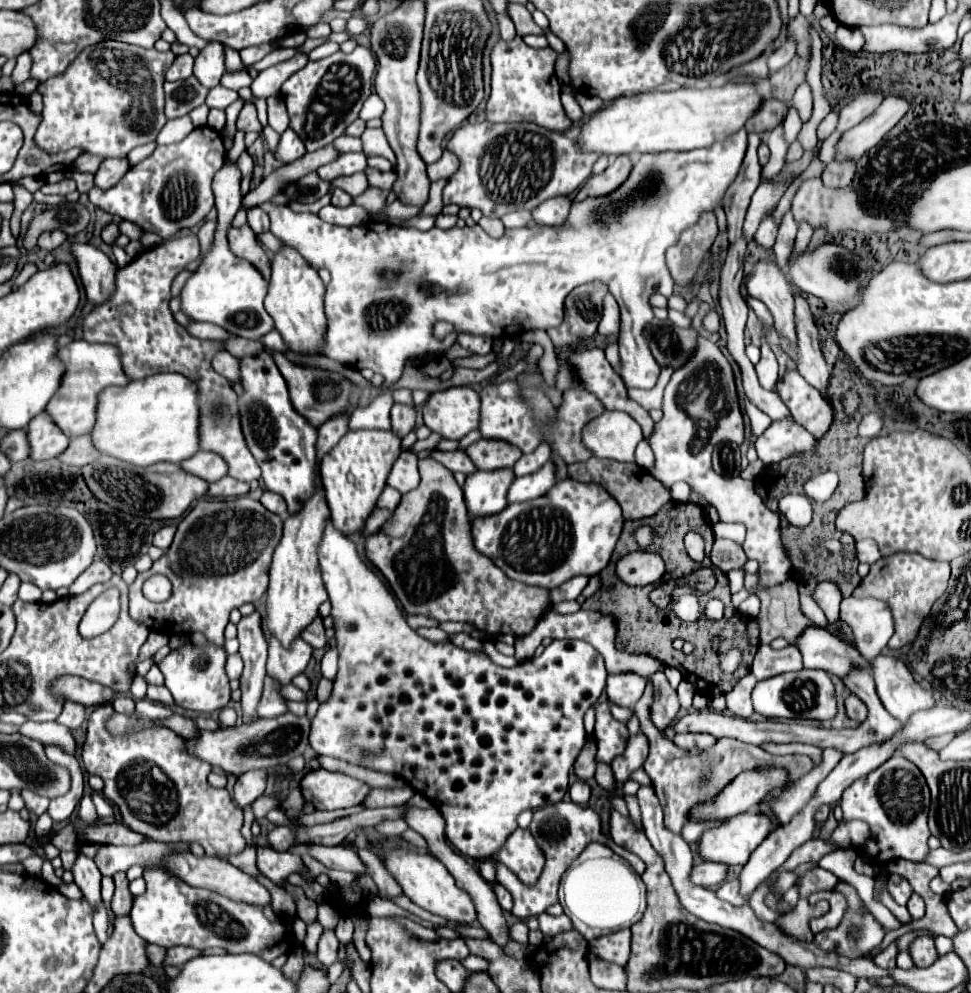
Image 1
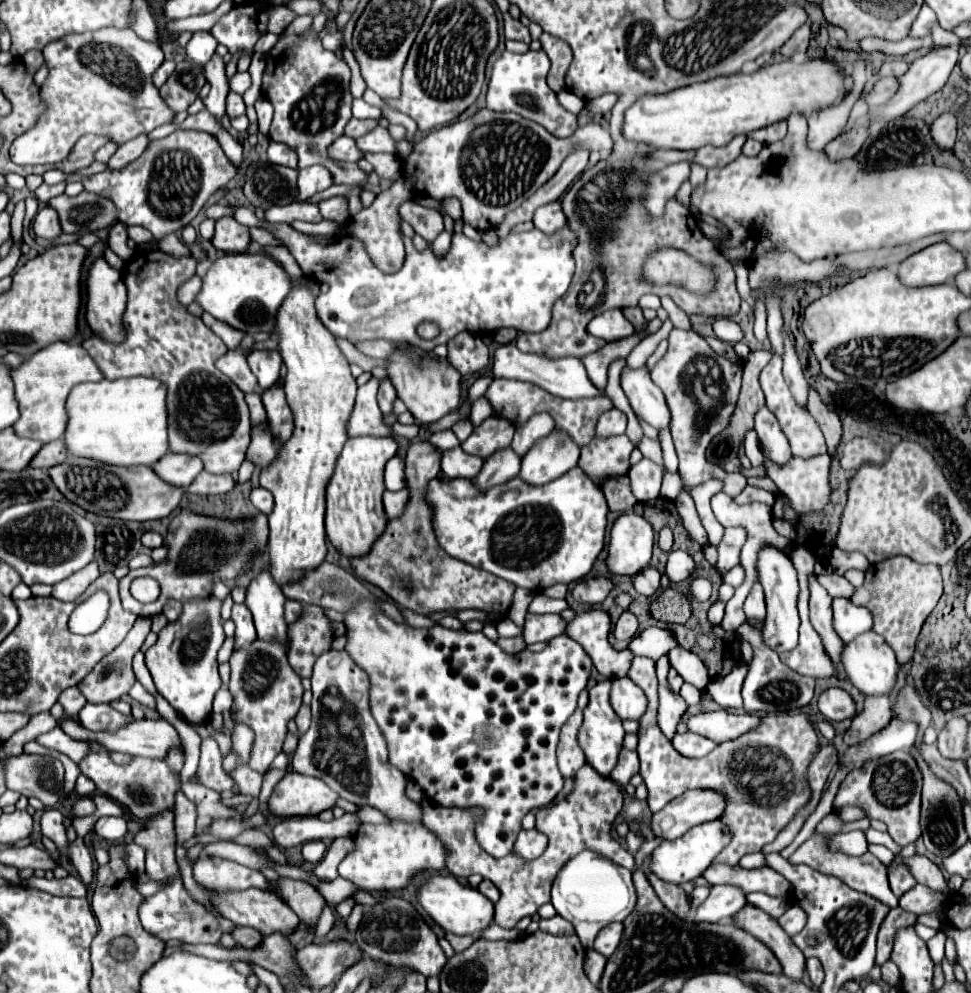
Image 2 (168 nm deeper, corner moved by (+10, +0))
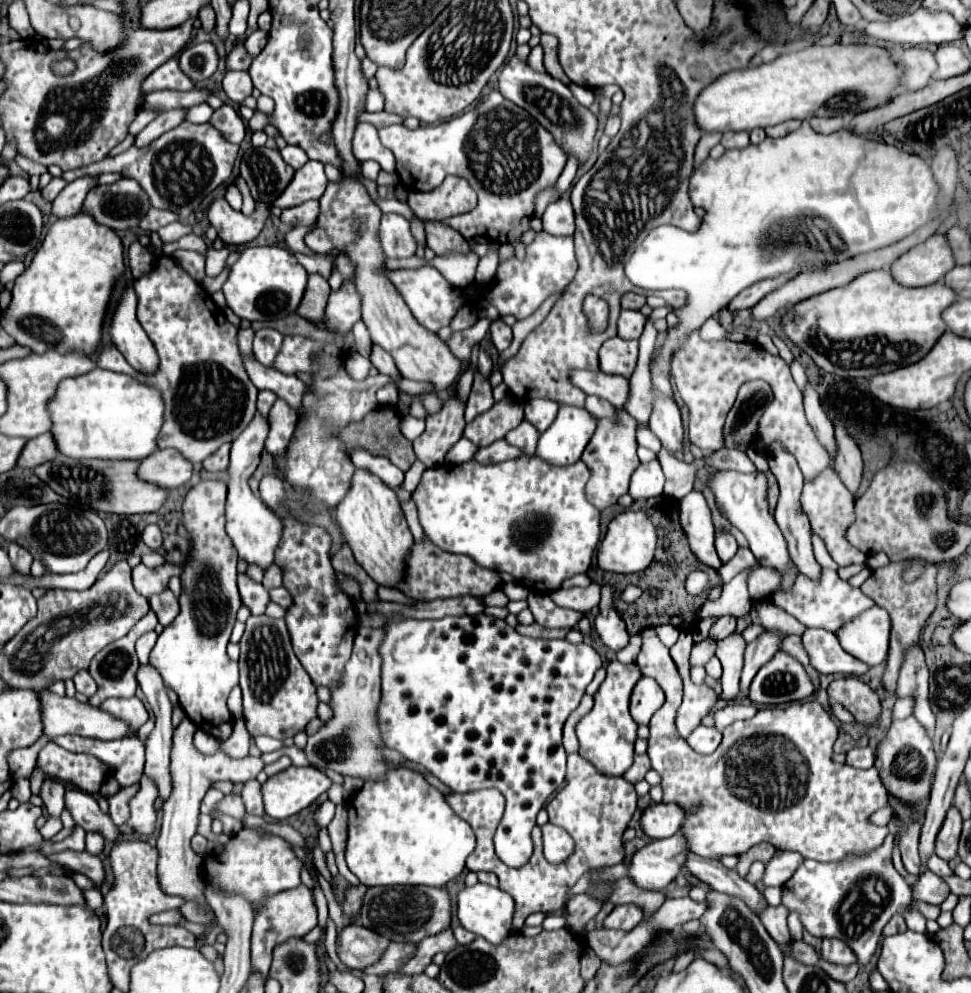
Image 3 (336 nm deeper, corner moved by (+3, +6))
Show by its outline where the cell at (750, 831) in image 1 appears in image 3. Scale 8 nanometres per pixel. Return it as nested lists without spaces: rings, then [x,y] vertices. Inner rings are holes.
[[[681,833],[651,841],[631,857],[627,877],[643,891],[663,891],[683,869],[687,849]]]

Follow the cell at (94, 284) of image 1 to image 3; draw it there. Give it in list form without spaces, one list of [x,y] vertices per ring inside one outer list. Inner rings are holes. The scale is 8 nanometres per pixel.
[[[129,285],[115,309],[109,333],[117,349],[123,353],[123,357],[135,371],[153,375],[159,369],[159,357],[151,339],[147,339],[147,333],[135,317],[135,307],[137,299],[133,287]]]

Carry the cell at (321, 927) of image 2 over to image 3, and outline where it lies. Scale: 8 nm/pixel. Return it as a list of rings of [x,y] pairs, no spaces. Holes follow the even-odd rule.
[[[316,846],[313,849],[313,861],[316,869],[320,872],[320,874],[329,882],[332,881],[332,875],[328,870],[324,858],[324,854],[320,848],[320,846]]]

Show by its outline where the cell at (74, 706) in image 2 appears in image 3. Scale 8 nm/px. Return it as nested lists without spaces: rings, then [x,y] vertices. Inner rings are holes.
[[[79,671],[75,677],[73,677],[73,681],[75,681],[75,687],[77,687],[77,691],[79,693],[83,693],[83,695],[87,695],[87,697],[91,697],[95,691],[97,691],[97,685],[95,685],[95,681],[93,681],[93,677],[89,675],[89,671]]]

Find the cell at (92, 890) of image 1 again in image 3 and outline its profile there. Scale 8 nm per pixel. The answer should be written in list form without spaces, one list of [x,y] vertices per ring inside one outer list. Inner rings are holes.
[[[47,779],[41,783],[39,797],[43,799],[47,813],[53,817],[59,817],[65,807],[65,785],[59,779]]]

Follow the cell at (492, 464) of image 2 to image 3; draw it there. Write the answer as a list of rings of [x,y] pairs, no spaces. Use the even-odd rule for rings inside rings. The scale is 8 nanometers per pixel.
[[[523,421],[519,427],[515,427],[513,431],[507,433],[507,441],[515,447],[521,447],[525,451],[525,455],[533,455],[537,441],[539,441],[539,431],[535,431],[535,427],[529,421]]]

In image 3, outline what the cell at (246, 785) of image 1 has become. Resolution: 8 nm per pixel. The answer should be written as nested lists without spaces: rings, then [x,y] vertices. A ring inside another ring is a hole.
[[[239,573],[237,581],[239,581],[239,593],[241,593],[243,605],[251,609],[251,615],[263,615],[269,603],[267,589],[261,583],[255,583],[253,579],[249,579],[245,573]]]

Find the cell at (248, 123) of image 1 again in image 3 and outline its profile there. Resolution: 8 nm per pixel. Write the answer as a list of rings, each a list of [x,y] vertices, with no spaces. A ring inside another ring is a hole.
[[[227,71],[223,79],[223,89],[231,101],[241,103],[245,97],[251,95],[253,83],[247,71]]]

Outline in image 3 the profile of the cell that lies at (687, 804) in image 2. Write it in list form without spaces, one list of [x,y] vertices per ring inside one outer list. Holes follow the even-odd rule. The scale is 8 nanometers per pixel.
[[[659,803],[641,813],[639,825],[649,839],[667,839],[679,831],[685,815],[687,813],[675,803]]]

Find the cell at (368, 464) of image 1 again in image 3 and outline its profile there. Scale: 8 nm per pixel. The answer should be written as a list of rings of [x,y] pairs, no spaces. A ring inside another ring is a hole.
[[[357,469],[353,475],[353,485],[347,497],[337,505],[337,519],[341,533],[345,535],[357,563],[367,571],[367,575],[385,587],[397,587],[405,579],[407,555],[411,555],[413,535],[407,527],[405,515],[397,501],[397,495],[379,479],[371,477],[369,471]]]

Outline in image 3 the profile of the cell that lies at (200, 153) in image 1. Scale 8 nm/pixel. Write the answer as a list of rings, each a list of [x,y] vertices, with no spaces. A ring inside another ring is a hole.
[[[183,121],[179,127],[167,131],[159,139],[151,141],[147,149],[129,147],[125,153],[117,157],[107,157],[99,163],[93,163],[91,167],[65,171],[61,177],[65,181],[75,181],[77,177],[91,175],[91,173],[121,173],[123,177],[137,179],[139,185],[147,191],[151,205],[157,209],[169,209],[181,215],[185,219],[189,213],[193,213],[199,203],[217,189],[223,181],[229,179],[233,171],[233,163],[237,157],[239,145],[227,143],[211,123],[195,125],[189,121]]]

